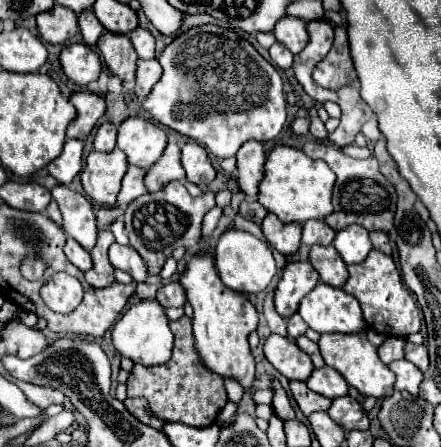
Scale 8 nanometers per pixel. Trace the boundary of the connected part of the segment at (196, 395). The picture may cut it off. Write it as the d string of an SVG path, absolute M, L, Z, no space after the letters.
M186 315L178 321L172 321L170 329L174 333L172 357L164 365L158 365L158 367L144 367L136 363L126 381L128 397L148 399L152 415L158 417L160 421L180 421L192 427L208 427L216 423L220 409L226 405L228 397L226 397L224 381L220 375L204 367L194 347L192 321Z

